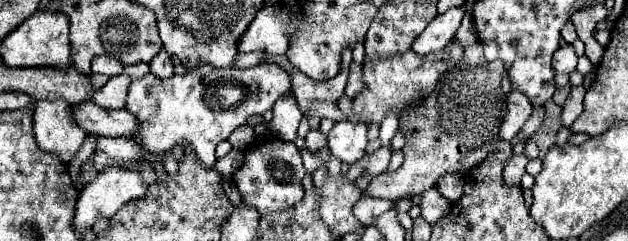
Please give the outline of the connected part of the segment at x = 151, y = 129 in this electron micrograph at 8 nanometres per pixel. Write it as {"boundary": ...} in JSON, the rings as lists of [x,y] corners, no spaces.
{"boundary":[[[262,62],[258,66],[252,68],[214,68],[210,64],[204,64],[196,70],[190,70],[186,74],[174,74],[168,80],[156,78],[154,74],[146,74],[144,78],[138,78],[136,82],[132,82],[130,92],[128,92],[128,100],[126,100],[126,110],[130,110],[142,124],[142,132],[138,136],[134,136],[138,142],[142,138],[142,142],[146,144],[146,148],[150,150],[150,158],[148,162],[154,164],[156,160],[162,160],[166,152],[172,150],[174,144],[190,144],[192,150],[198,154],[198,158],[202,160],[204,166],[214,166],[216,158],[214,158],[214,148],[222,142],[228,140],[228,136],[242,124],[246,124],[246,120],[250,116],[258,116],[264,114],[268,110],[272,110],[274,102],[278,100],[278,96],[288,94],[290,92],[290,74],[280,68],[278,64],[268,64]]]}

